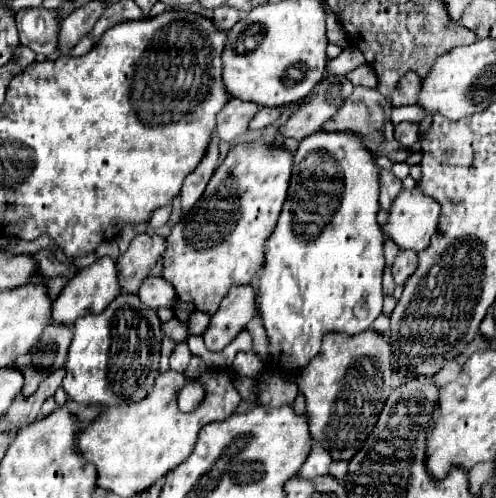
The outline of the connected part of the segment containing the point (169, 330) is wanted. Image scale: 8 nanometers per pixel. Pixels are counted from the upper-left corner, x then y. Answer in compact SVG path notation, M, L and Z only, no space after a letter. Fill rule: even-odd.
M170 319L162 325L162 331L166 337L170 337L174 343L180 343L186 339L186 323L180 319Z

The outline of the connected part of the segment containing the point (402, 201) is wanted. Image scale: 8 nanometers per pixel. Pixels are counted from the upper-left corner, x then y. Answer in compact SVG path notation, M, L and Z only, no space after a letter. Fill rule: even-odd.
M418 189L402 191L390 209L388 223L382 227L400 249L422 251L428 247L432 233L436 233L440 217L440 203L422 195Z

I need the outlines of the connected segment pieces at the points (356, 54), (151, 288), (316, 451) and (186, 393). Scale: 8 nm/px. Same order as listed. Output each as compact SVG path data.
M346 47L336 59L330 59L328 65L326 65L326 75L328 73L334 73L334 75L346 75L350 73L352 69L360 67L360 65L366 65L366 59L364 59L364 53L356 47Z
M148 275L138 291L138 297L150 307L150 309L162 309L162 307L172 307L176 301L176 291L164 277L158 275Z
M312 445L312 451L306 459L306 463L302 465L300 469L300 477L306 477L306 479L312 479L312 477L320 477L320 475L328 475L328 469L330 469L330 463L332 463L332 457L328 457L328 451L322 447L322 445Z
M190 383L186 385L180 393L178 393L178 407L180 411L192 411L204 397L204 391L200 385L196 383Z

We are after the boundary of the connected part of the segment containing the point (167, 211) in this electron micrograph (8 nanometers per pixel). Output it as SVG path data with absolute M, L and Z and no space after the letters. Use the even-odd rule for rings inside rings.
M164 206L156 209L150 219L148 220L148 226L150 228L159 228L165 225L170 218L172 212L171 206Z

